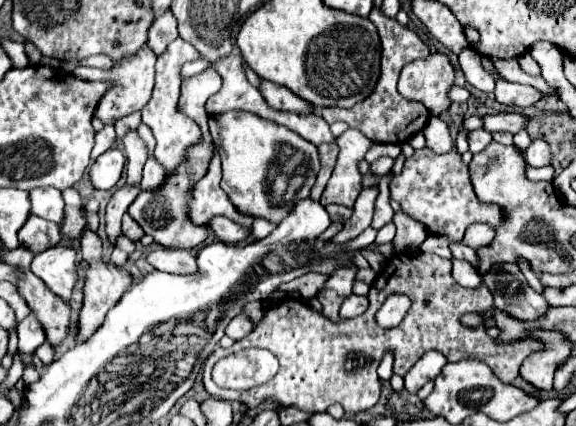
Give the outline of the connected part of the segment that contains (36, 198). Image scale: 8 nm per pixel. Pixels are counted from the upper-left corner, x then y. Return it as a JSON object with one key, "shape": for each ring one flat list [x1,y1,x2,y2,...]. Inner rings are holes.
{"shape":[[43,187,31,191,31,203,33,203,33,215,53,221,57,225,63,223,65,217,65,203,61,197,61,191,55,187]]}

